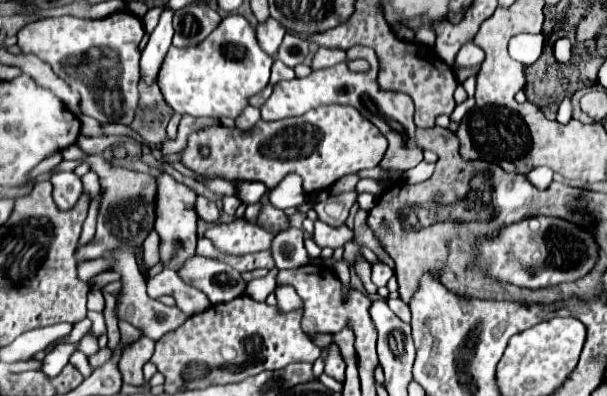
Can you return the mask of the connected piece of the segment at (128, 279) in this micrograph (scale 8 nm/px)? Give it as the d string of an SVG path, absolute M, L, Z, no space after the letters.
M129 249L127 253L111 253L107 257L113 257L117 259L117 263L113 265L113 271L119 271L121 273L121 281L123 281L123 297L119 301L119 317L121 319L127 319L131 325L139 327L145 337L153 339L153 341L159 341L167 331L173 331L175 327L179 327L183 321L185 321L185 313L179 309L179 307L167 307L163 305L161 301L157 299L151 299L145 291L145 277L141 275L139 267L137 267L137 259L133 255L133 249Z

